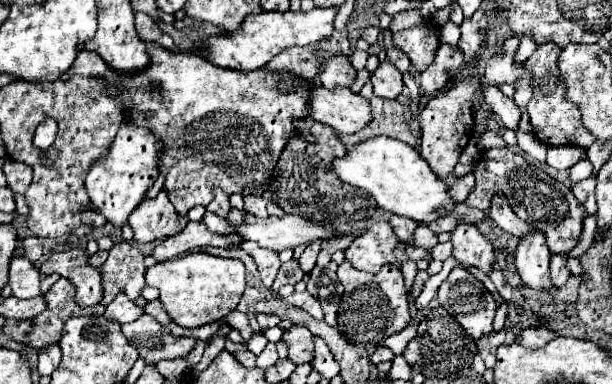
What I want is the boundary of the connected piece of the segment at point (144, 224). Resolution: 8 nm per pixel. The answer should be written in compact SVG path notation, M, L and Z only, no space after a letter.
M159 191L155 199L143 201L139 209L135 209L127 221L133 229L133 241L137 243L153 243L163 237L171 237L181 233L189 223L187 217L181 217L165 191Z

